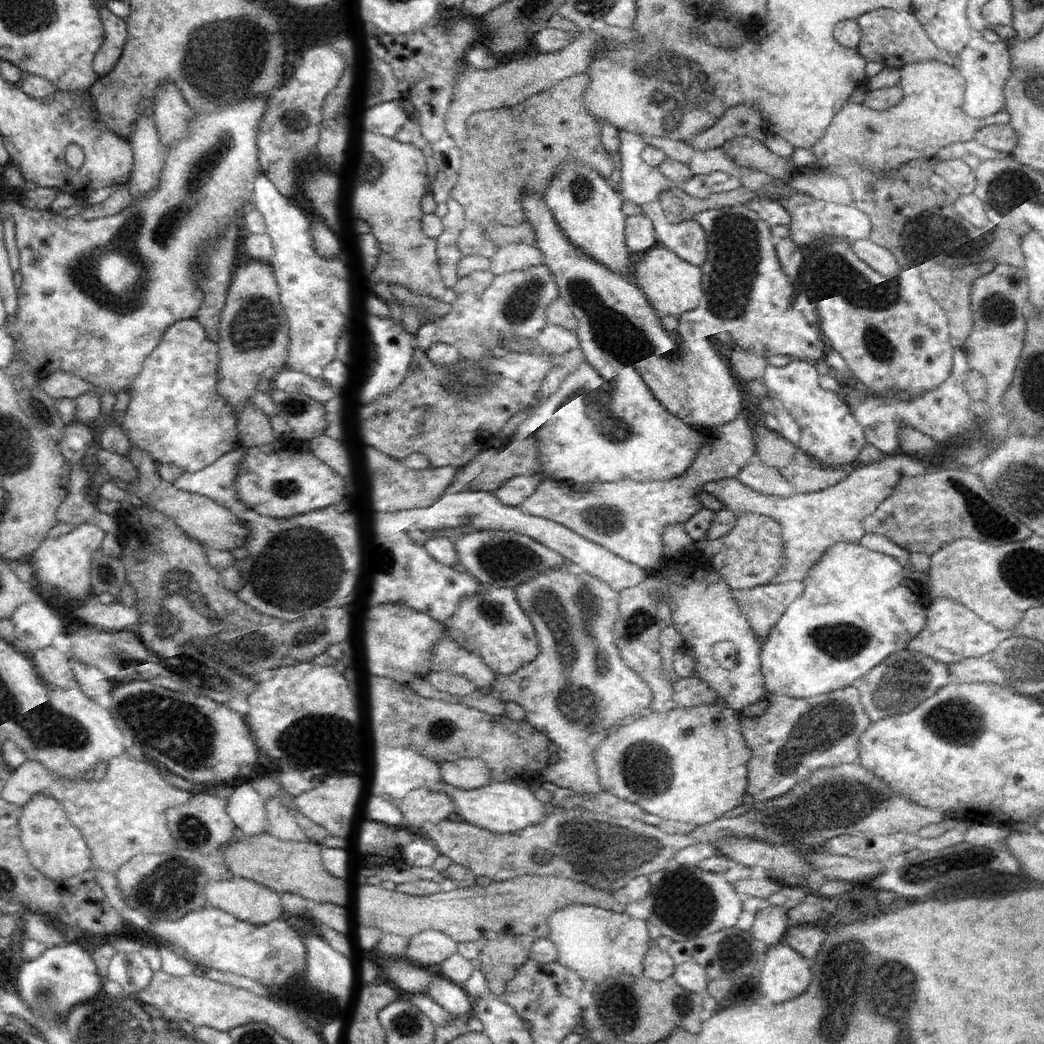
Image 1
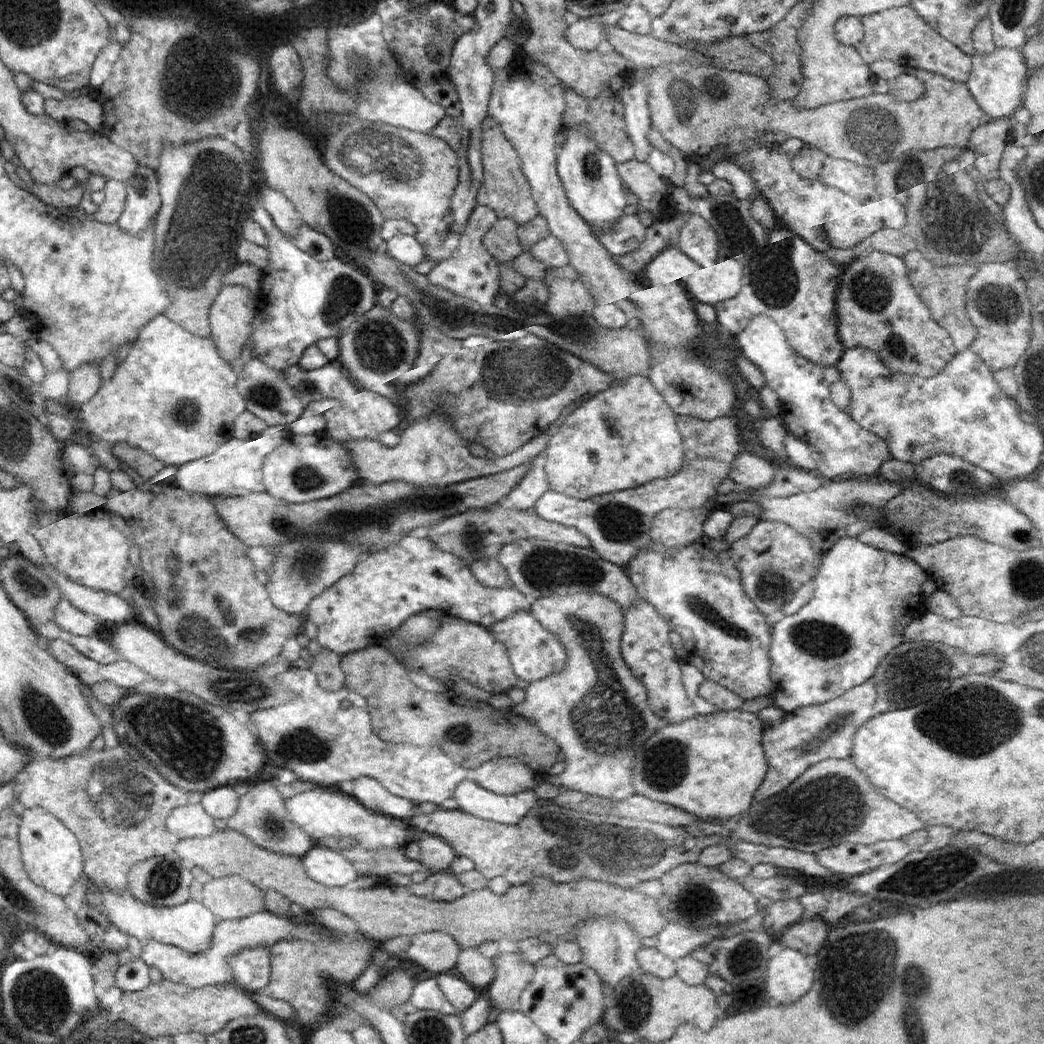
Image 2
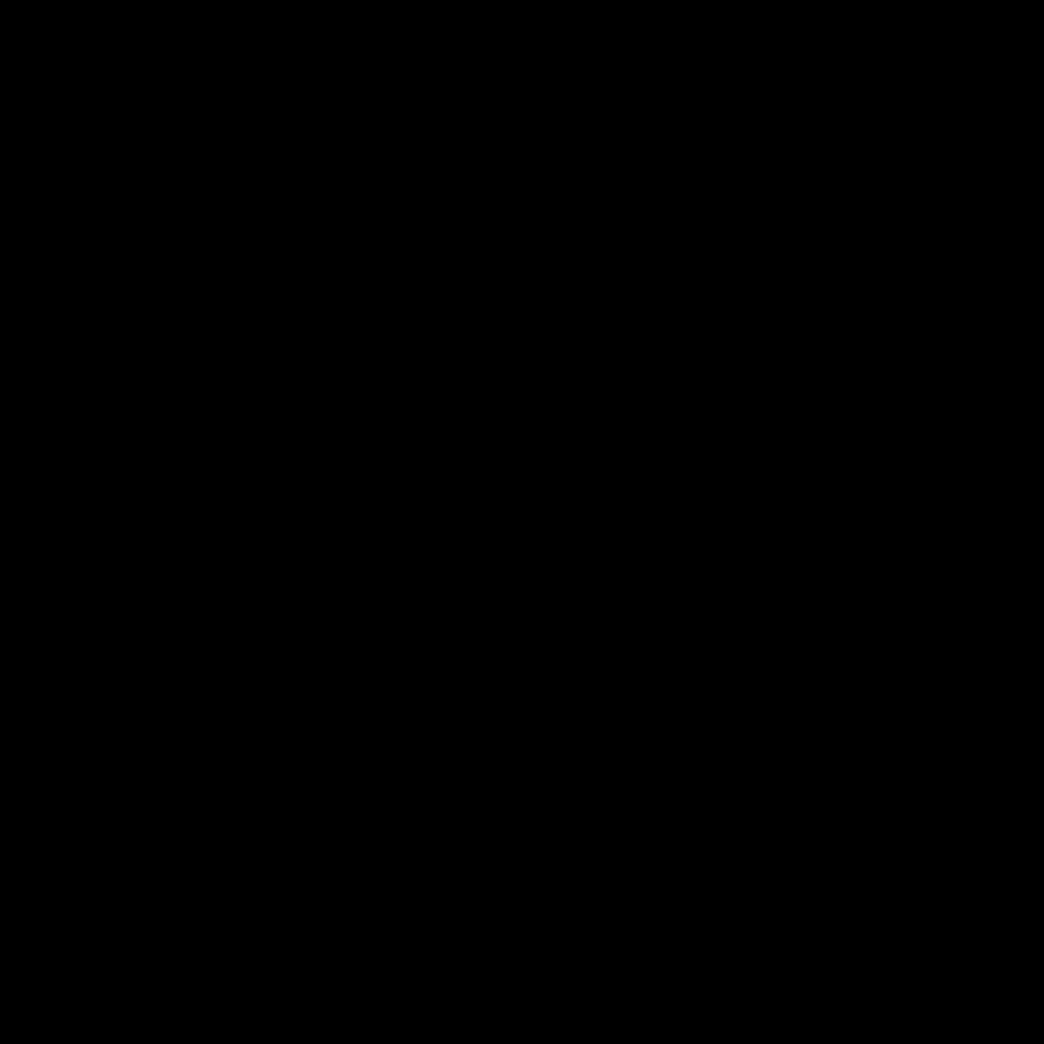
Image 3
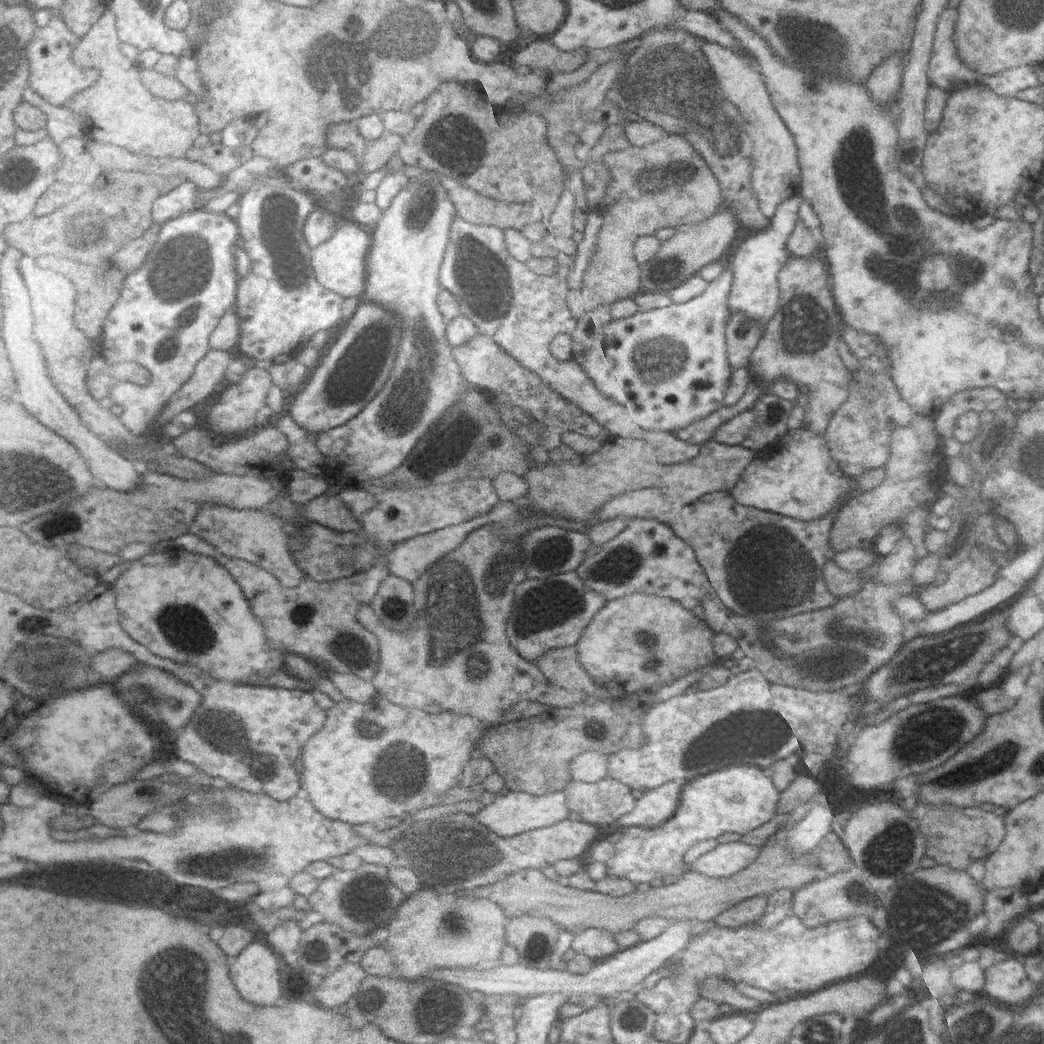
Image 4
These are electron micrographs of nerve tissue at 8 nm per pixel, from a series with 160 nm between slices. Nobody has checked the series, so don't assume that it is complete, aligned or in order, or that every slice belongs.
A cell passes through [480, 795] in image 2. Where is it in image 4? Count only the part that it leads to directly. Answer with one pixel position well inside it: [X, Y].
[511, 813]

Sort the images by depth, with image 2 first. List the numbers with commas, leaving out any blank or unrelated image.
2, 1, 4

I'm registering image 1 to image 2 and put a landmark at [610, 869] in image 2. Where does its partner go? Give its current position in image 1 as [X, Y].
[600, 867]

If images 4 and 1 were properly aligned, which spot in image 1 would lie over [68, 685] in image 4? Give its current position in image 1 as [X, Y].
[979, 689]

